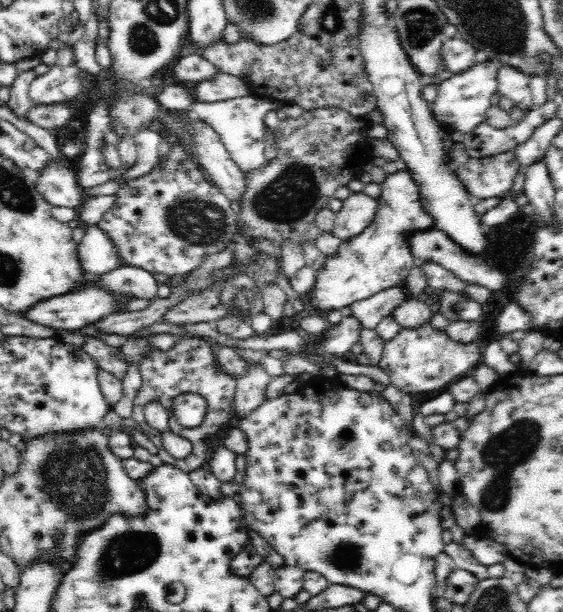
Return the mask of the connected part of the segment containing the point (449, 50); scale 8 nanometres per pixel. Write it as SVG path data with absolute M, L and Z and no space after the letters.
M459 36L452 39L445 38L440 53L444 68L453 74L469 70L471 66L478 63L480 58L478 50Z

